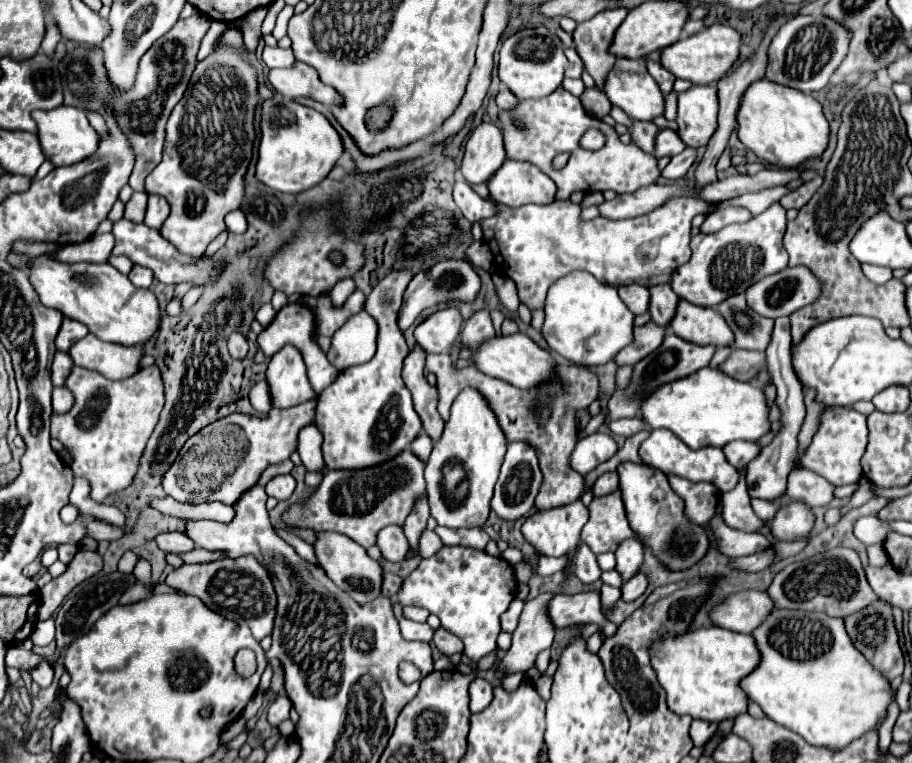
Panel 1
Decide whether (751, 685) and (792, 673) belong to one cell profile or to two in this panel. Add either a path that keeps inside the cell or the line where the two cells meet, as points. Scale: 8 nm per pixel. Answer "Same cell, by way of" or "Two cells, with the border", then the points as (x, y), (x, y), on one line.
Same cell, by way of (771, 687)

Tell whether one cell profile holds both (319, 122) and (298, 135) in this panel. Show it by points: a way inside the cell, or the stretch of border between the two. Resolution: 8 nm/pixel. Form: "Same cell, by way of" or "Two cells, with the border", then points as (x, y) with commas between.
Same cell, by way of (309, 132)

